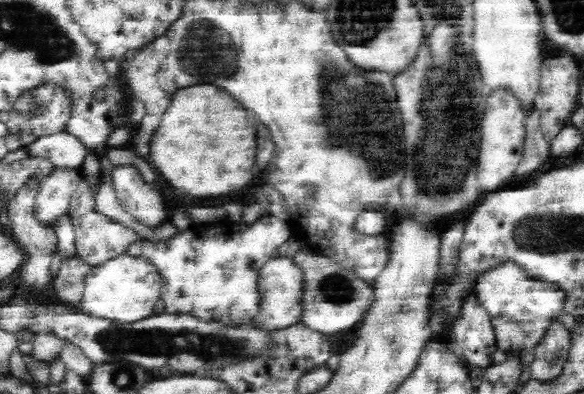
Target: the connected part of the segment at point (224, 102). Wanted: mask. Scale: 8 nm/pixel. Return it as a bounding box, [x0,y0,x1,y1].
[148,84,258,197]

